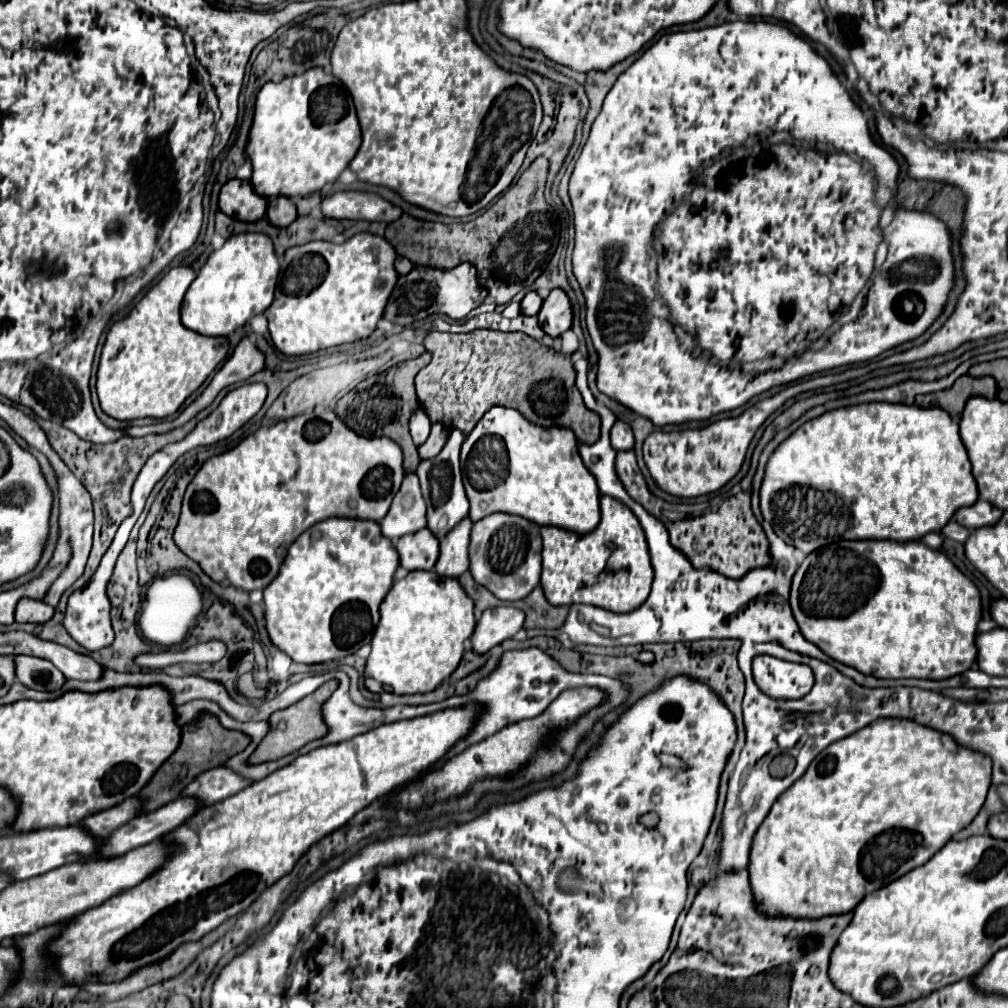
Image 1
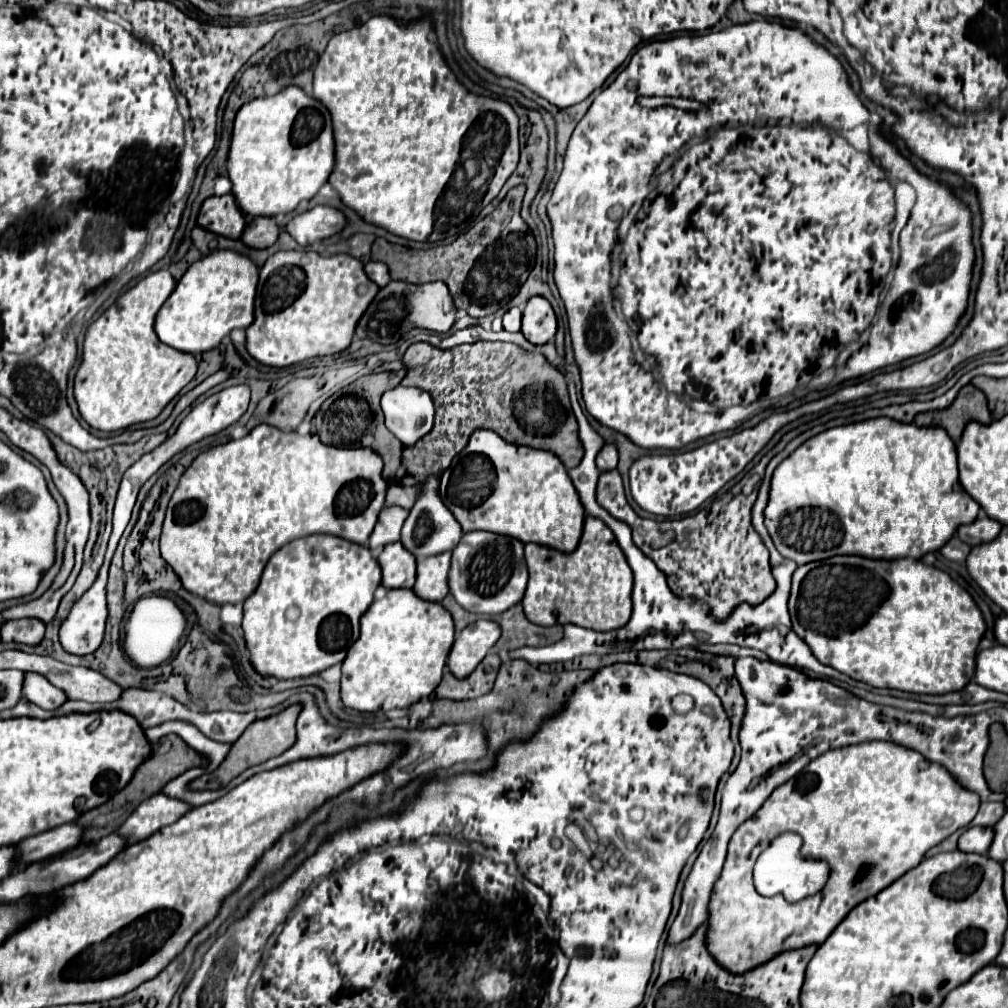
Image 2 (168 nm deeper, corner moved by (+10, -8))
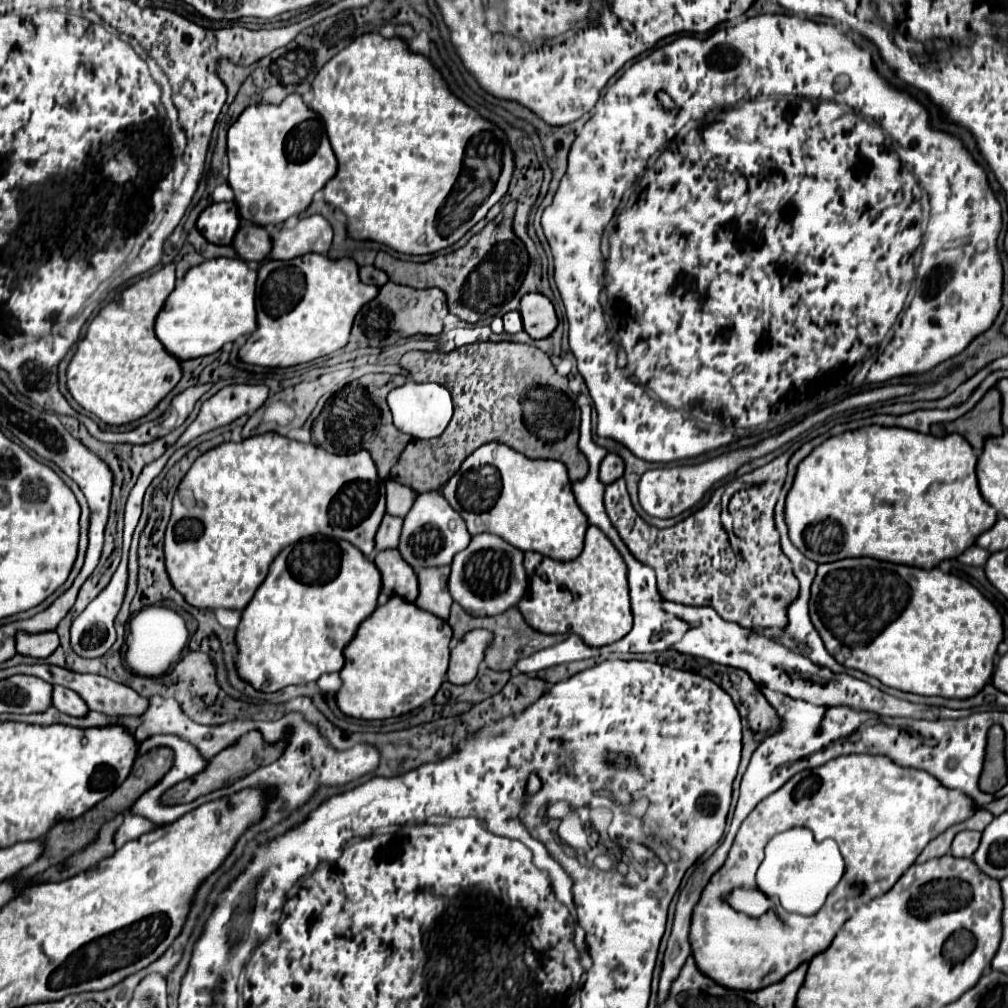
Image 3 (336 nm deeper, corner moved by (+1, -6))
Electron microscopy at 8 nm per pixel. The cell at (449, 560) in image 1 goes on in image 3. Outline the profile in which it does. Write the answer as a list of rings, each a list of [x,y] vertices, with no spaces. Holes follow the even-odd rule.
[[[425,567],[417,573],[419,577],[419,597],[415,601],[417,607],[431,611],[441,619],[449,617],[449,607],[453,603],[447,587],[449,573],[451,567]]]

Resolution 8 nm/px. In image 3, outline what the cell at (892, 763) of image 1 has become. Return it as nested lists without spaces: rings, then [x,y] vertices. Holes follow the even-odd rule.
[[[843,755],[839,759],[831,759],[823,767],[793,775],[779,791],[775,791],[775,795],[763,799],[763,803],[759,803],[759,807],[755,807],[755,811],[751,811],[751,815],[743,821],[727,863],[711,877],[711,883],[705,887],[691,921],[691,949],[695,961],[699,963],[699,967],[703,967],[703,971],[707,971],[707,975],[711,975],[711,979],[731,989],[757,991],[757,987],[767,987],[783,979],[783,975],[793,971],[799,963],[809,961],[813,955],[825,951],[841,925],[854,914],[857,907],[887,893],[897,883],[897,879],[917,861],[929,841],[939,837],[951,825],[967,821],[975,813],[977,803],[967,793],[941,785],[927,771],[901,767],[885,755]],[[797,825],[809,827],[815,837],[833,837],[837,841],[845,859],[845,875],[841,883],[835,887],[835,891],[831,891],[825,905],[809,917],[789,913],[783,907],[781,911],[779,907],[769,909],[761,917],[749,917],[741,911],[735,911],[725,901],[729,891],[733,891],[735,887],[753,889],[755,871],[763,861],[765,845],[777,833]]]

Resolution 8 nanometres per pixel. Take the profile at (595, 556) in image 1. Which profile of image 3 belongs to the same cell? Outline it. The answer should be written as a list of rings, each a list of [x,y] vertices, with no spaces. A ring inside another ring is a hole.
[[[591,525],[585,535],[585,549],[581,555],[573,561],[555,561],[551,557],[545,557],[535,551],[525,553],[525,571],[527,571],[527,593],[519,601],[519,611],[527,619],[531,627],[543,633],[577,633],[583,637],[587,645],[601,647],[607,643],[613,643],[621,639],[625,633],[633,627],[633,613],[631,613],[631,601],[629,601],[629,585],[627,585],[627,565],[621,557],[621,553],[615,549],[611,539],[607,535]]]

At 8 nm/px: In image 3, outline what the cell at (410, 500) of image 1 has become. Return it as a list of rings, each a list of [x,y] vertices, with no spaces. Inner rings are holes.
[[[385,515],[383,523],[377,531],[377,537],[375,537],[375,549],[383,551],[383,549],[397,547],[399,539],[401,539],[401,529],[403,529],[403,517]]]

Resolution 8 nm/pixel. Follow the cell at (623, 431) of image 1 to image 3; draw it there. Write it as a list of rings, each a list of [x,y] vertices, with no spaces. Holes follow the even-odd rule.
[[[607,453],[607,457],[601,461],[601,471],[599,471],[599,479],[609,485],[615,479],[619,479],[623,475],[623,459],[619,459],[617,453]]]

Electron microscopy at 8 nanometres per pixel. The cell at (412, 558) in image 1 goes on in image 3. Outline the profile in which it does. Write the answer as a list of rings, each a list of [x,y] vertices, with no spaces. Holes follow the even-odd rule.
[[[387,549],[381,551],[375,557],[375,565],[381,571],[383,579],[383,593],[391,595],[401,595],[407,601],[415,601],[419,593],[419,583],[417,583],[417,573],[415,569],[401,557],[397,549]]]

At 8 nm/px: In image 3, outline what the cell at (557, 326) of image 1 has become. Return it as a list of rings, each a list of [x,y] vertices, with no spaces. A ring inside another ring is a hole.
[[[527,293],[521,299],[521,317],[523,329],[535,341],[549,337],[559,323],[553,303],[541,293]]]

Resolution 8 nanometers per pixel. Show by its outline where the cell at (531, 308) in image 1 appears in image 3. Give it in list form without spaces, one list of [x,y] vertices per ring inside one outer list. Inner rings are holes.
[[[509,311],[503,315],[503,323],[505,323],[505,331],[507,333],[519,333],[523,331],[523,323],[521,323],[521,313],[519,311]]]

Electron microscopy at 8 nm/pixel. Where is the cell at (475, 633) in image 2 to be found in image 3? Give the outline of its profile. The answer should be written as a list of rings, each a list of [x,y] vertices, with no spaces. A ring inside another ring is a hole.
[[[473,629],[451,649],[451,661],[447,679],[455,685],[471,683],[477,675],[481,661],[485,659],[485,651],[491,645],[493,633],[487,629]]]

